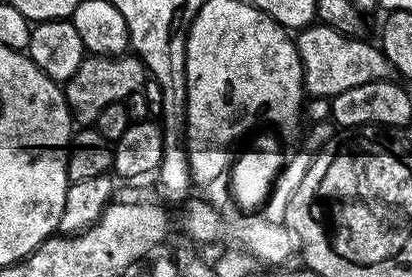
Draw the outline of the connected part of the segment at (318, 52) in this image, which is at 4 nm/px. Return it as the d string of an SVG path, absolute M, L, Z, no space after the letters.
M310 25L296 36L297 52L301 58L301 68L305 74L305 90L310 96L332 100L339 93L347 93L347 89L355 89L355 85L367 85L371 81L390 78L394 74L393 66L381 52L380 46L364 43L364 38L344 35L330 27Z

